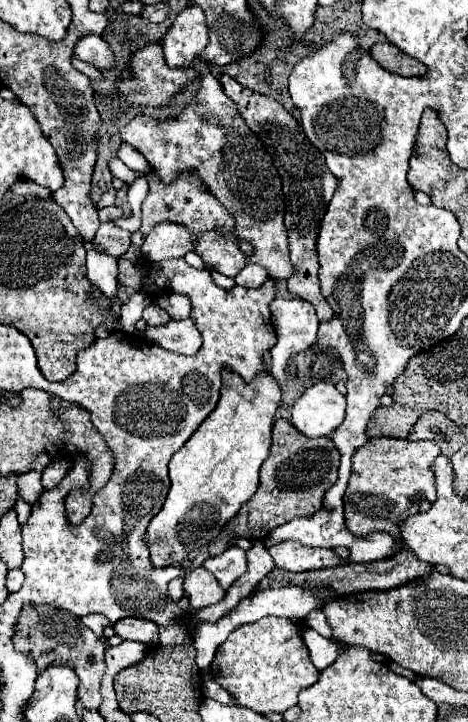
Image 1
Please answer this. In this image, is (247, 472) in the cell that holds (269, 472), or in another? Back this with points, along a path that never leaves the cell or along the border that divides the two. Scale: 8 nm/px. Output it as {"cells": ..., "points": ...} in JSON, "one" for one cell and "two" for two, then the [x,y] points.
{"cells":"two","points":[[226,523],[238,514],[240,507],[247,503],[258,490],[260,467],[268,458],[271,449],[272,431],[275,421]]}

